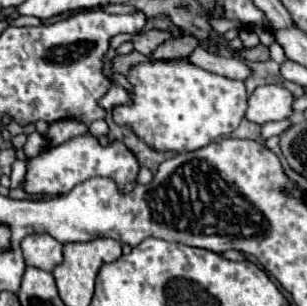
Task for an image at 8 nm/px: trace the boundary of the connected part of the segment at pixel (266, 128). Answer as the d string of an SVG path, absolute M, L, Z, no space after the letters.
M283 121L283 125L273 125L273 123L263 123L261 125L261 139L267 139L267 137L271 137L271 135L279 135L281 131L285 131L285 127L289 127L289 123L291 121Z

